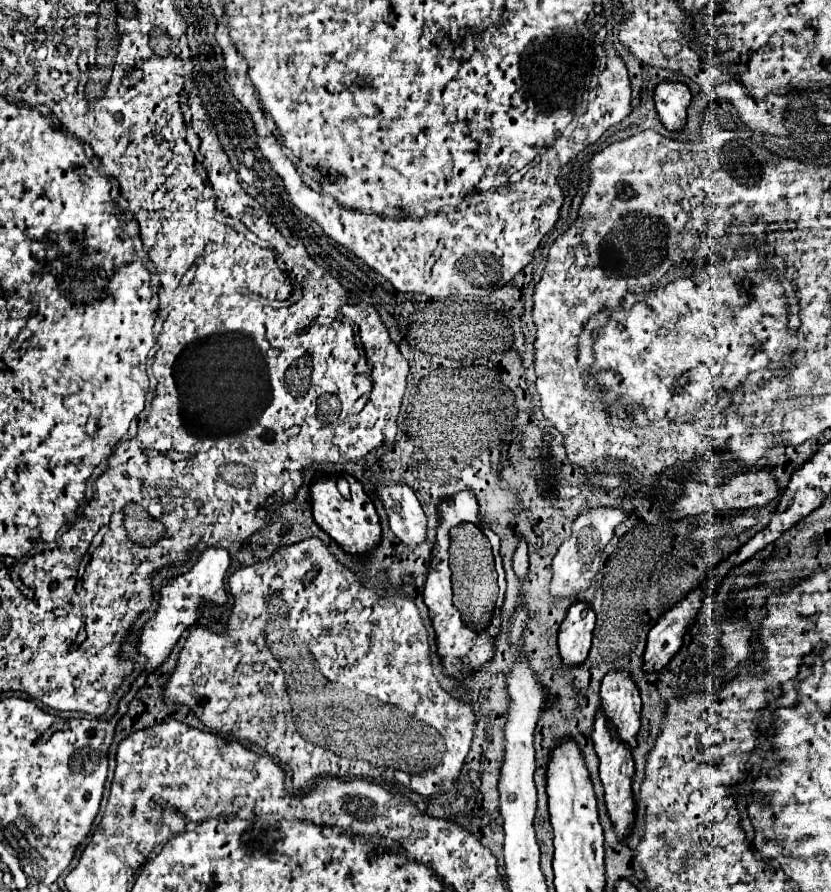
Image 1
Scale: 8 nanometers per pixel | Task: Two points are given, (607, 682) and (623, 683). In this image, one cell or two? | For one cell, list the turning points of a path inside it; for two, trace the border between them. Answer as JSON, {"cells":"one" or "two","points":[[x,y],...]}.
{"cells":"one","points":[[615,679]]}

